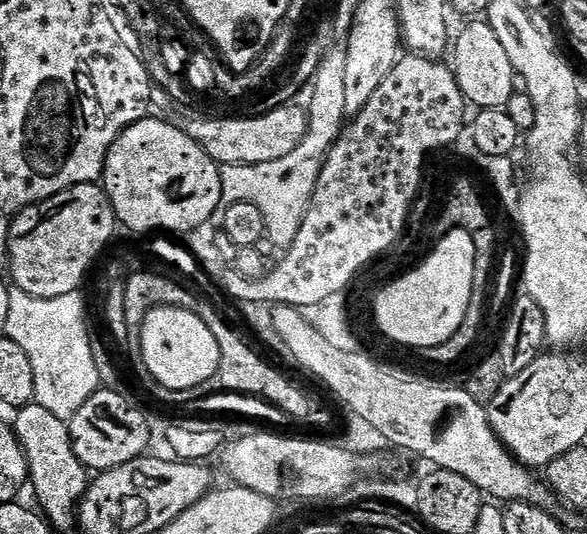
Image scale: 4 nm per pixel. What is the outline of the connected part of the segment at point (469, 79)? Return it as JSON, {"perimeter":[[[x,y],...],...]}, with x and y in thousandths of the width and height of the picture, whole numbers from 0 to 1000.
{"perimeter":[[[802,36],[794,43],[797,47],[784,58],[782,71],[777,77],[773,71],[772,77],[775,146],[797,191],[811,206],[855,204],[881,172],[881,139],[874,118],[867,118],[865,97],[860,88],[853,88],[853,73],[847,73],[840,51],[830,45],[828,37]]]}

